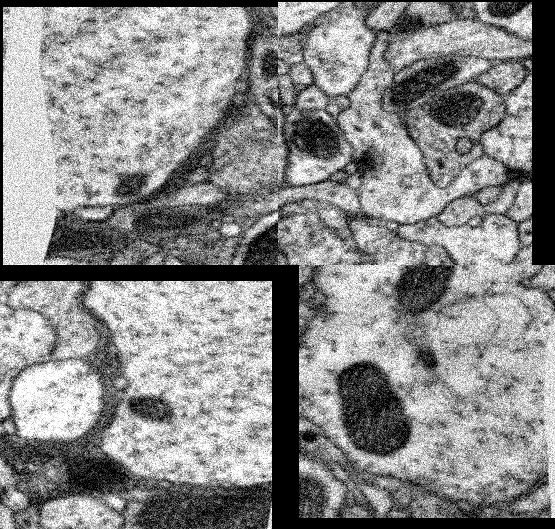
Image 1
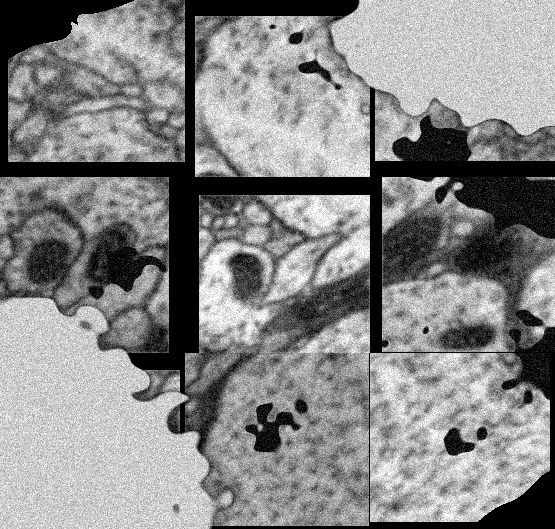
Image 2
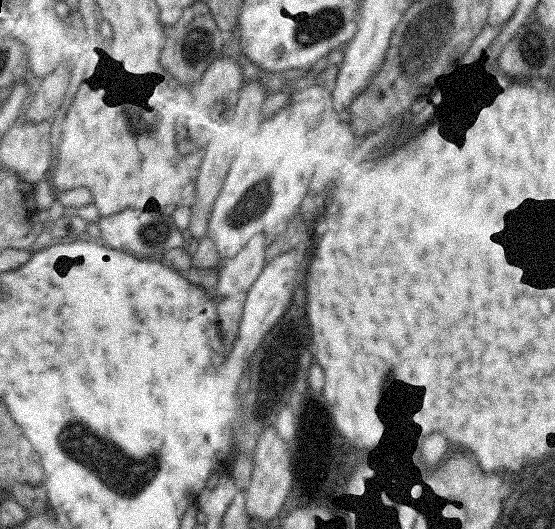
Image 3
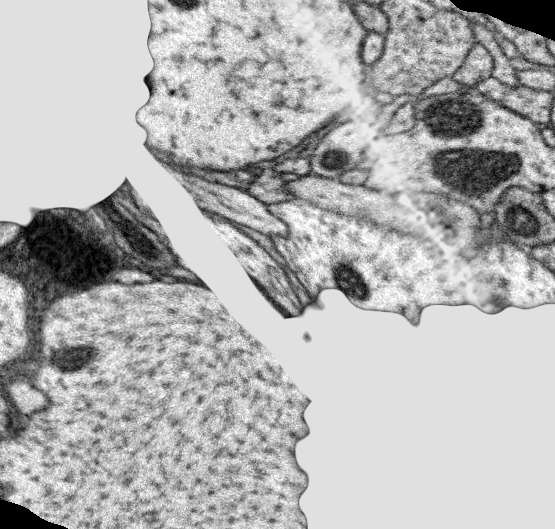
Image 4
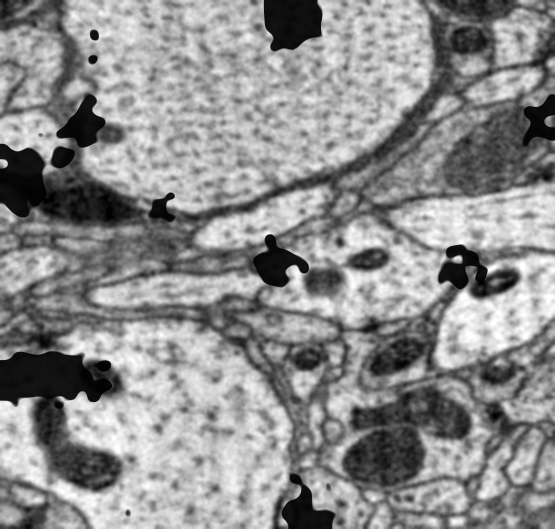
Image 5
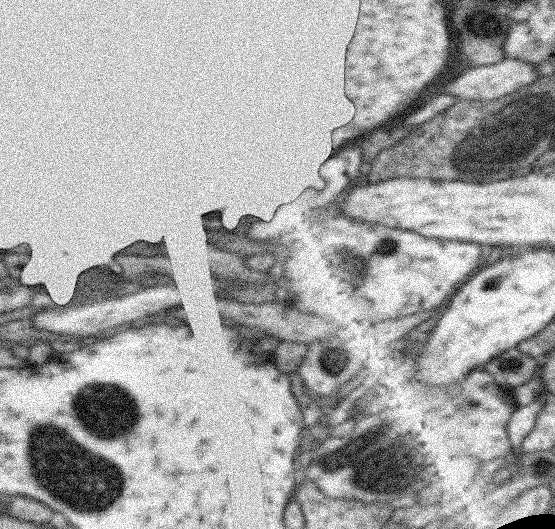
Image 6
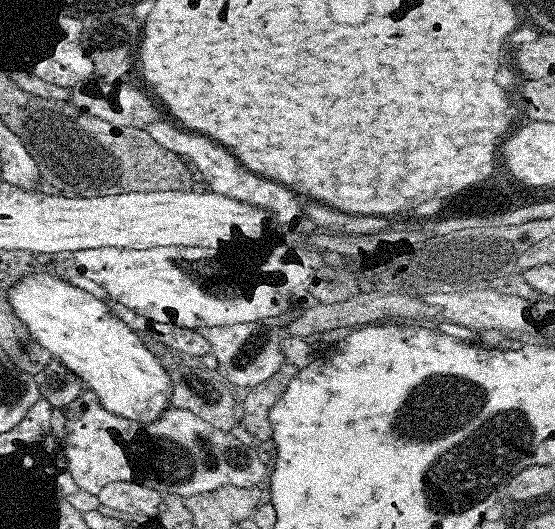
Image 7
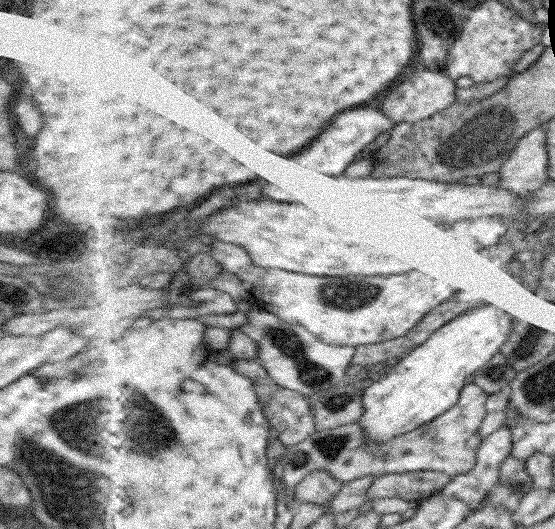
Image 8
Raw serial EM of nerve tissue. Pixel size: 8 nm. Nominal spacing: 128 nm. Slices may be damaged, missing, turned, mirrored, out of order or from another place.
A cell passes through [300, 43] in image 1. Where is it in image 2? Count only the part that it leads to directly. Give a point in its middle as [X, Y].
[281, 241]

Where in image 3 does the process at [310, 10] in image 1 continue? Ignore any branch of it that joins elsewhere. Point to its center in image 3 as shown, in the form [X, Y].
[237, 272]

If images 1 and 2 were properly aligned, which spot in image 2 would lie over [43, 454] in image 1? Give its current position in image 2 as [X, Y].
[545, 246]

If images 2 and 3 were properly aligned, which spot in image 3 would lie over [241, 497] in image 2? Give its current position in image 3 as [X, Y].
[498, 133]

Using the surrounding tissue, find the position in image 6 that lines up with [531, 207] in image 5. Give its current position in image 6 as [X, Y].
[542, 195]

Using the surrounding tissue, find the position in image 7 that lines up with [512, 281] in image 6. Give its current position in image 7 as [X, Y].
[48, 288]

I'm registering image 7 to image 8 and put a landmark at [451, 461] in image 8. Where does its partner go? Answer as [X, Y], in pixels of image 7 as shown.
[99, 473]

